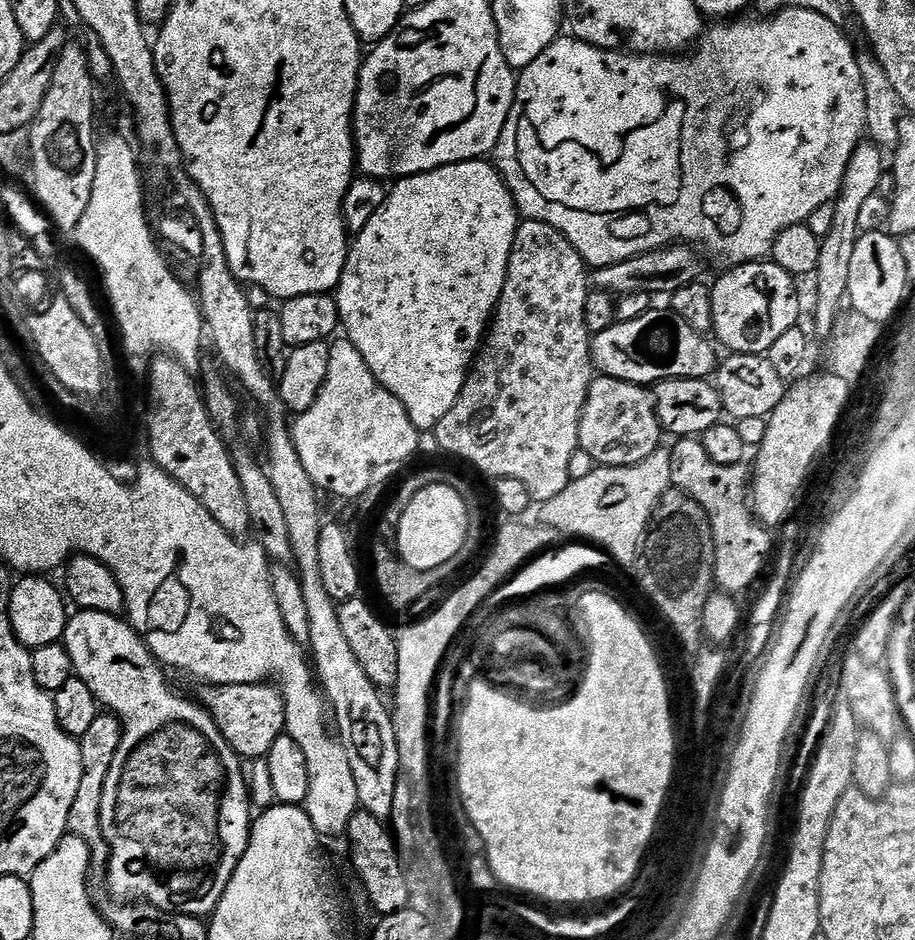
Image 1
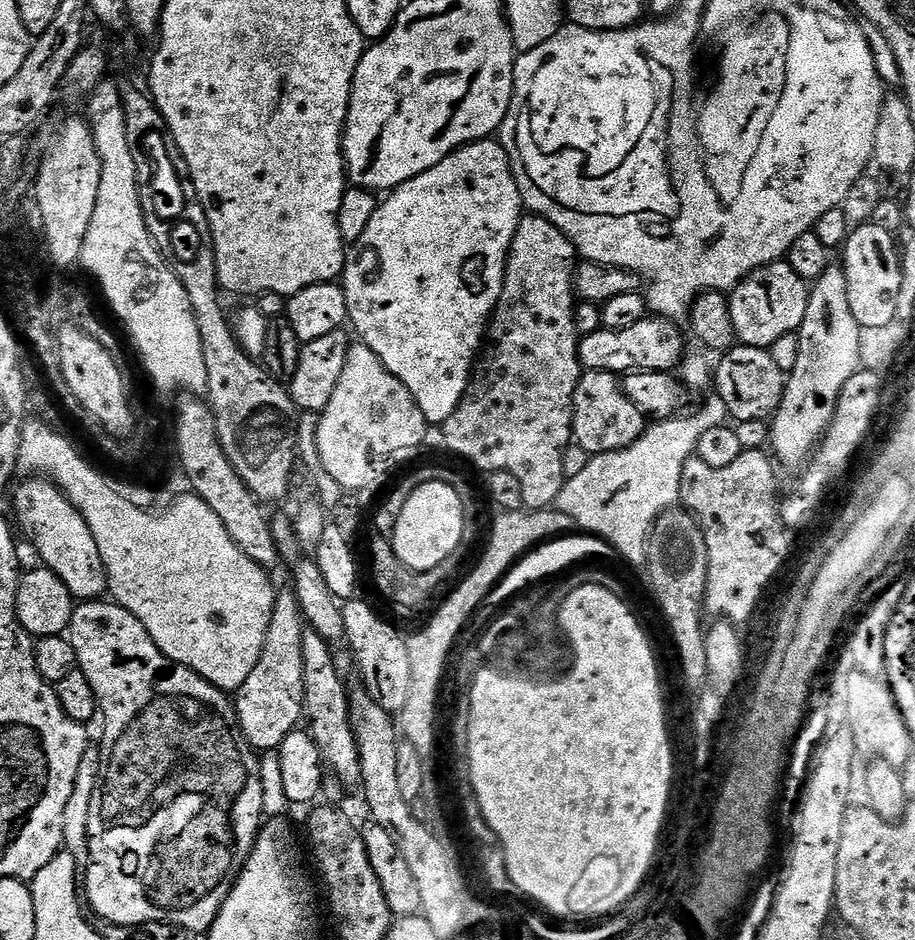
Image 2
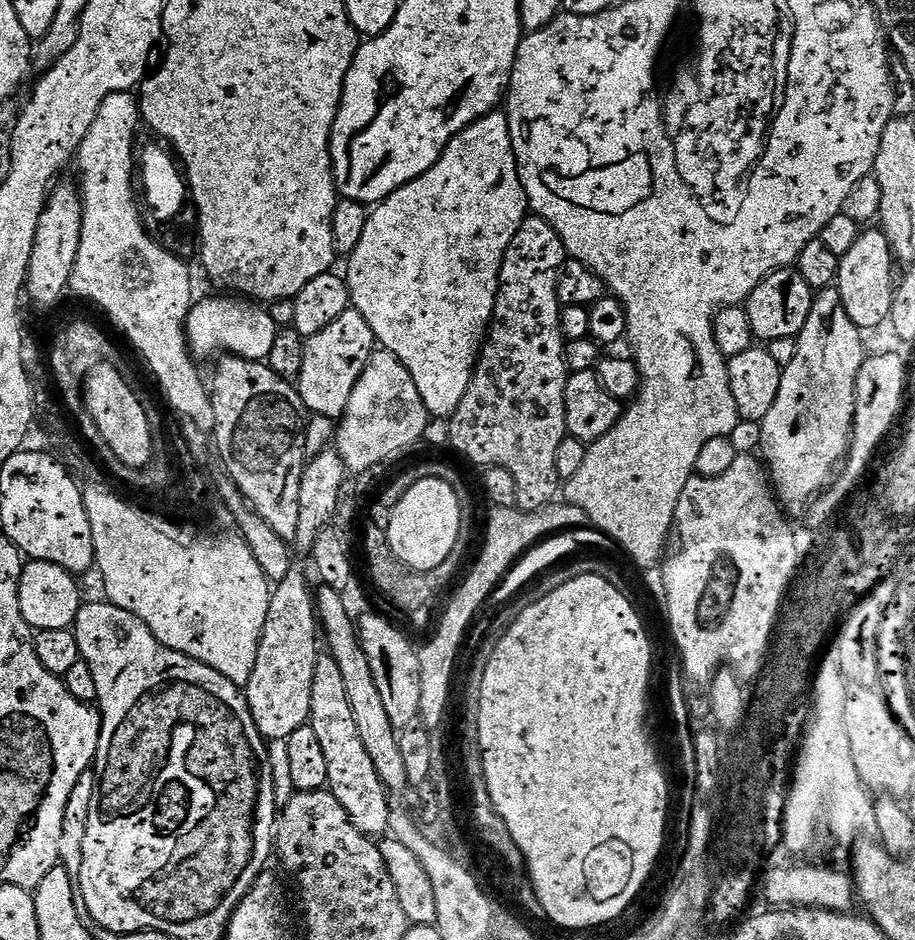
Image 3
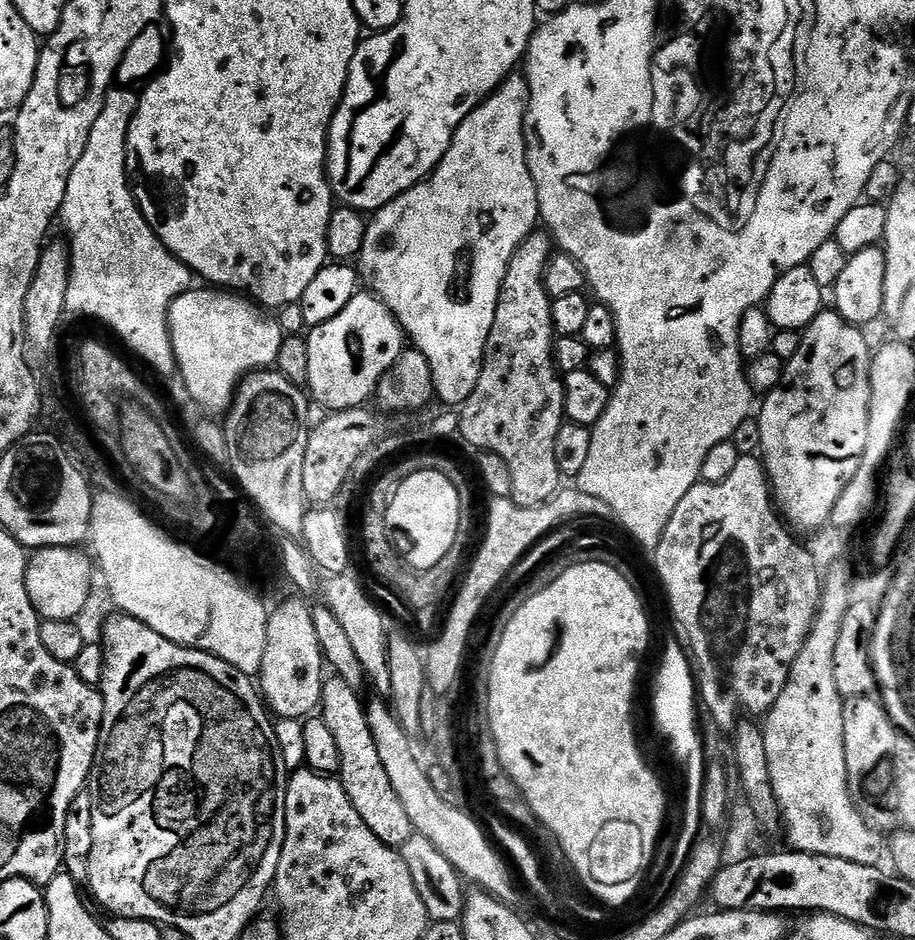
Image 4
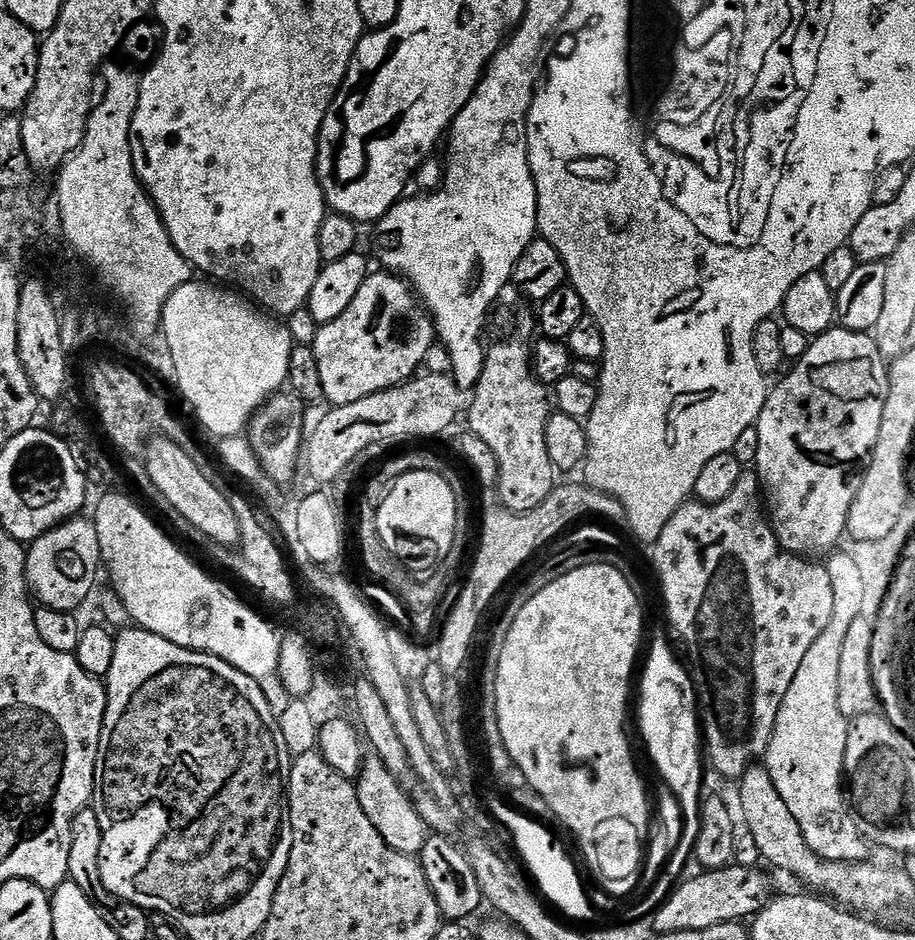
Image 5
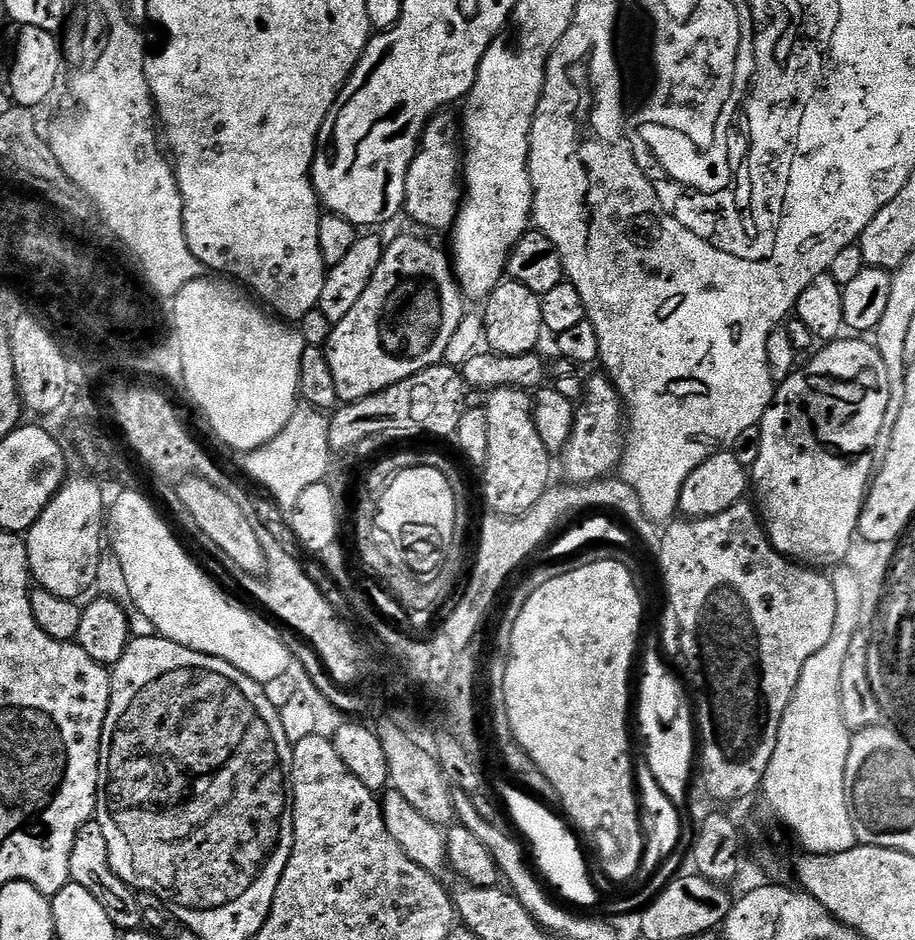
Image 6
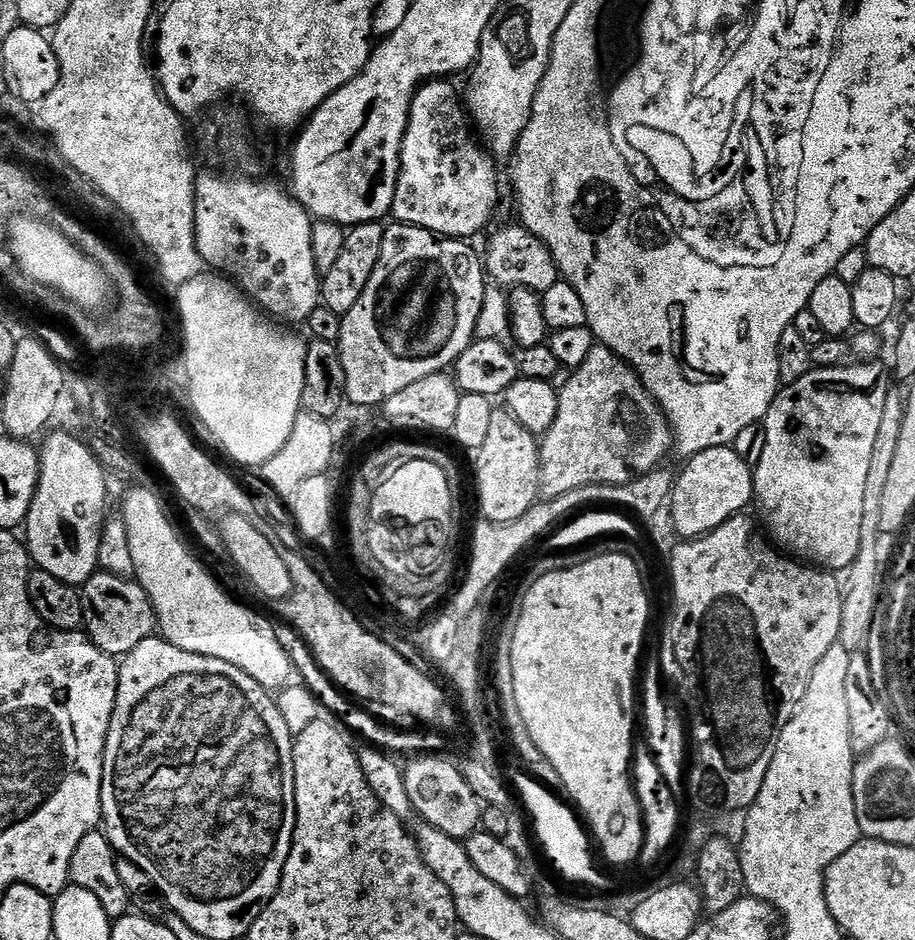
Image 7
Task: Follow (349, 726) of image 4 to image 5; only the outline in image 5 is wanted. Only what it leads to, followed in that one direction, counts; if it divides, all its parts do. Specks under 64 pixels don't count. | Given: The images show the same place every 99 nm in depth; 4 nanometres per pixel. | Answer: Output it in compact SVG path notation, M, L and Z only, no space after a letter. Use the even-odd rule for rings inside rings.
M368 758L364 761L364 769L354 781L358 802L362 802L362 810L366 810L366 818L374 822L374 830L382 834L386 846L398 850L402 854L413 858L419 857L424 843L428 841L430 829L423 818L418 814L413 797L404 793L401 781L382 761L375 758Z

